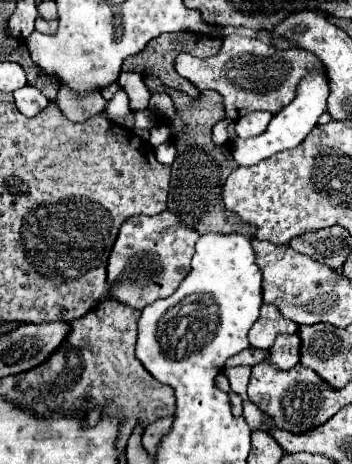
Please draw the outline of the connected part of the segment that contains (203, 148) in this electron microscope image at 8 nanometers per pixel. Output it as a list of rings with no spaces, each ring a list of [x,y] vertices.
[[[146,77],[144,83],[150,91],[164,91],[172,97],[176,111],[186,121],[186,135],[172,133],[172,139],[178,147],[180,159],[172,165],[172,181],[170,181],[170,195],[168,195],[168,211],[176,215],[184,225],[194,229],[196,233],[244,233],[248,239],[254,239],[256,229],[252,225],[242,223],[234,213],[224,207],[222,201],[222,185],[226,177],[236,169],[232,159],[232,147],[222,145],[216,147],[212,143],[212,127],[216,121],[224,117],[224,99],[216,91],[202,91],[200,97],[192,99],[186,93],[162,85],[158,77]]]

